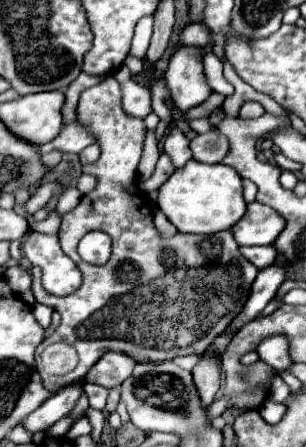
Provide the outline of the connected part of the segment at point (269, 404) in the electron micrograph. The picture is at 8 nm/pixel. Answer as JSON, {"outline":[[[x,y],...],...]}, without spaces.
{"outline":[[[269,399],[259,409],[259,413],[263,415],[263,419],[269,421],[269,423],[277,423],[285,415],[285,411],[287,411],[285,403],[275,403],[275,401],[269,401]]]}

